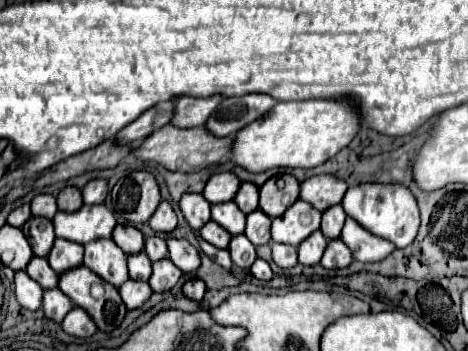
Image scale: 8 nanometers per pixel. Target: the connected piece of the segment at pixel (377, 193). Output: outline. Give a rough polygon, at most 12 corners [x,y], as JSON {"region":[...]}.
{"region":[[402,185],[350,187],[342,207],[366,231],[408,247],[420,227]]}

